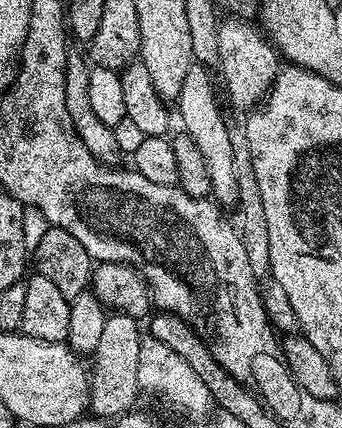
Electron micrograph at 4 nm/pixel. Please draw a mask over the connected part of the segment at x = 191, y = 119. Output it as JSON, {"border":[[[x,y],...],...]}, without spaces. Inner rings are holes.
{"border":[[[192,64],[190,71],[186,71],[186,79],[182,82],[182,91],[174,102],[178,121],[181,121],[183,132],[198,143],[202,156],[206,158],[206,167],[210,170],[212,192],[217,198],[236,196],[236,173],[234,154],[231,151],[230,140],[227,134],[226,113],[220,110],[220,101],[216,98],[216,89],[212,86],[213,74],[203,65]],[[180,112],[180,117],[179,113]],[[220,196],[220,197],[219,197]]]}

